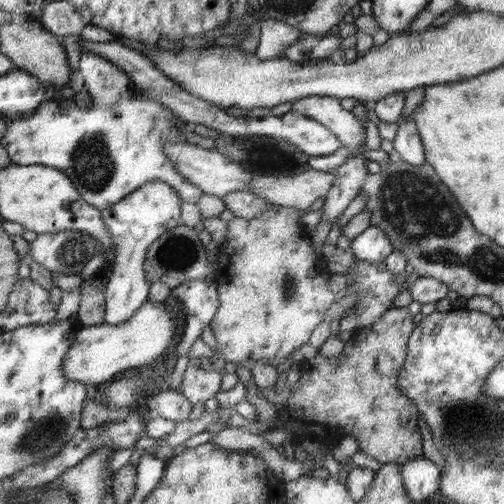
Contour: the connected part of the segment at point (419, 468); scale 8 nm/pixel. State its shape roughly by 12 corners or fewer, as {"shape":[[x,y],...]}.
{"shape":[[424,456],[401,468],[412,502],[438,498],[441,468]]}

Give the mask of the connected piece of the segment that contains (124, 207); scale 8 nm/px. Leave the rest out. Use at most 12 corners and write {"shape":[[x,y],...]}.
{"shape":[[146,183],[101,212],[115,242],[104,322],[146,302],[151,245],[180,222],[179,193]]}

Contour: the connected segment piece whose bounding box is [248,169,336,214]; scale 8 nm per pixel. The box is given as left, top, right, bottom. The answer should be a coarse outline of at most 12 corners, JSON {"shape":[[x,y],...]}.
{"shape":[[306,169],[282,178],[256,174],[248,192],[300,208],[328,194],[334,173]]}

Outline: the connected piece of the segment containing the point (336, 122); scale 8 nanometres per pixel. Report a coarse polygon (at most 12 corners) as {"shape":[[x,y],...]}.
{"shape":[[334,96],[293,101],[292,112],[326,125],[344,146],[366,128]]}

